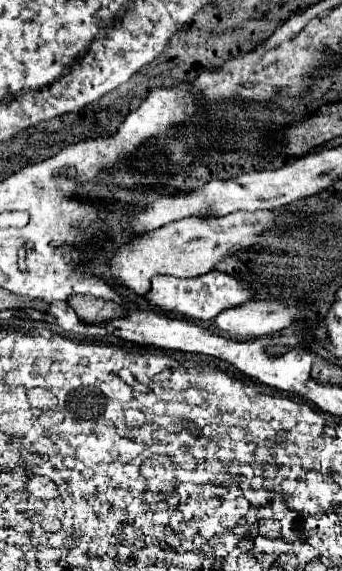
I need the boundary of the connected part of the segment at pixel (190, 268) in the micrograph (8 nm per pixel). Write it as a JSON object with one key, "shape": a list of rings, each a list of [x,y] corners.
{"shape":[[[279,207],[273,211],[235,211],[225,217],[199,219],[187,217],[173,223],[167,223],[147,235],[135,237],[111,259],[111,275],[115,281],[137,295],[147,295],[151,289],[151,277],[155,275],[173,275],[179,279],[191,279],[205,275],[215,269],[215,265],[229,255],[239,251],[249,251],[257,245],[257,239],[273,229],[273,219],[279,213],[287,213],[289,207]]]}

